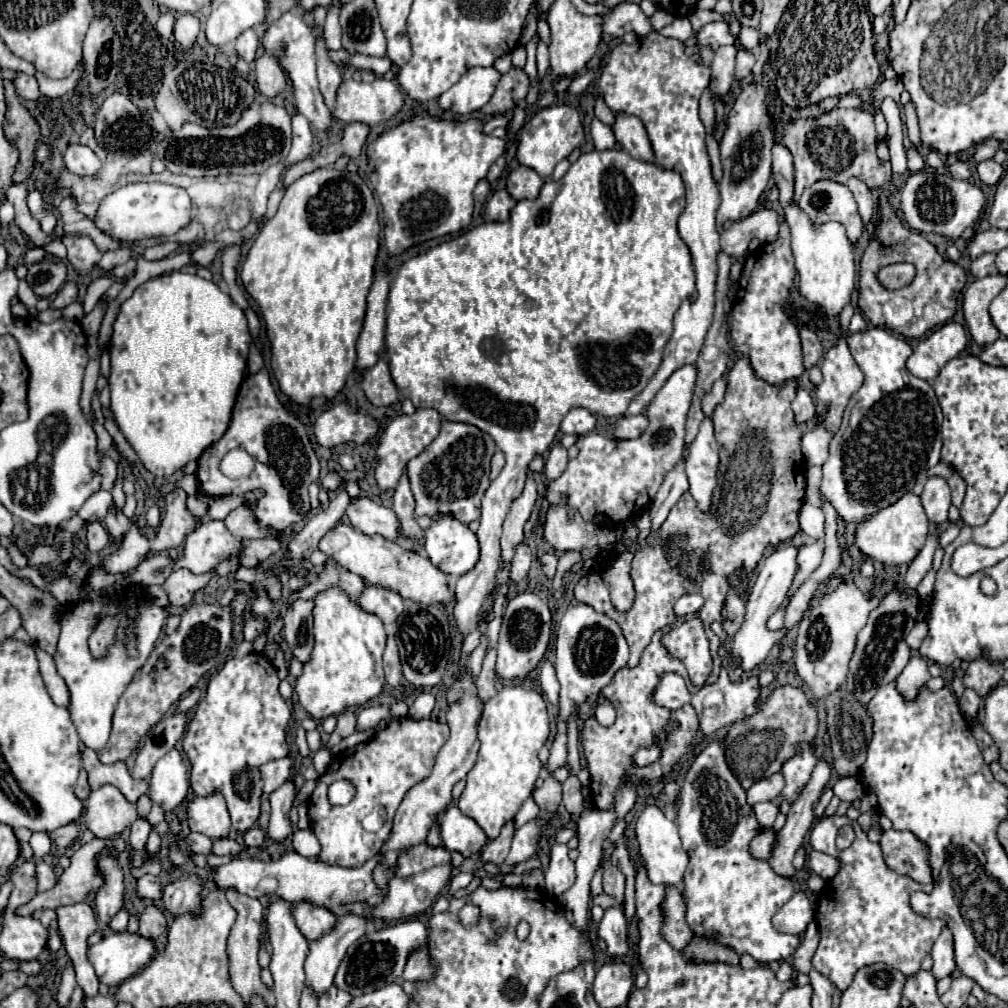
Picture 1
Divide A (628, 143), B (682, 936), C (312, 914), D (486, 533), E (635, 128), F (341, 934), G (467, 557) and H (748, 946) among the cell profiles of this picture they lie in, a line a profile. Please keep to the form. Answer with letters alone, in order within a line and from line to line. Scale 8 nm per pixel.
A E
B
C
D
F
G
H

